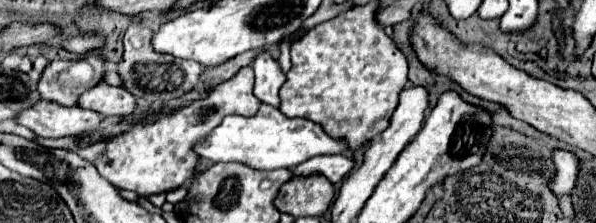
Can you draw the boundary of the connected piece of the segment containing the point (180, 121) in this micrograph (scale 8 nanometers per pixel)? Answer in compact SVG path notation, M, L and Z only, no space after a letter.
M245 66L233 78L215 86L205 98L199 98L177 112L163 114L151 124L135 126L127 134L115 136L109 142L105 156L95 160L99 174L113 186L133 190L145 198L189 184L195 178L195 168L201 160L199 154L193 152L193 144L205 138L227 114L253 116L259 110L261 102L253 94L253 82L253 70L251 66Z

